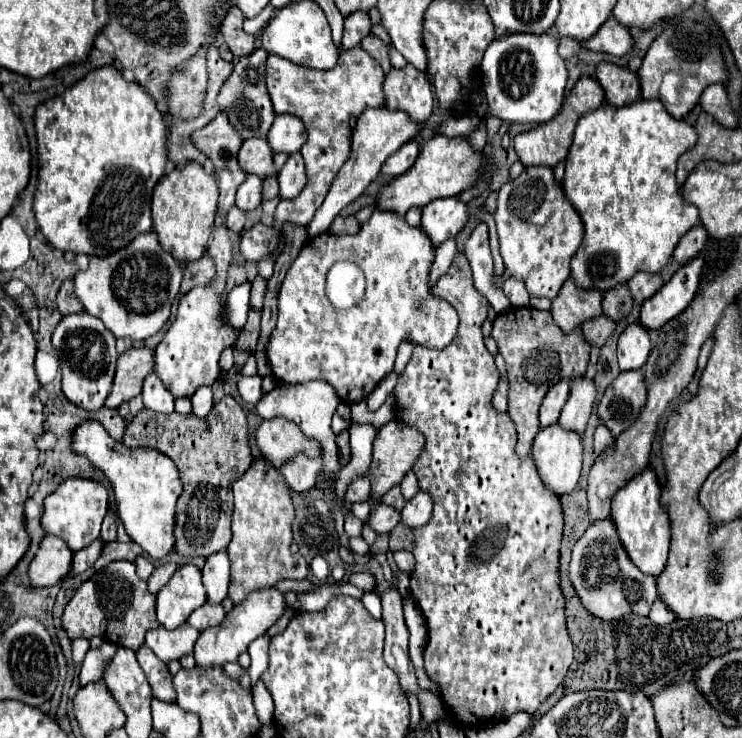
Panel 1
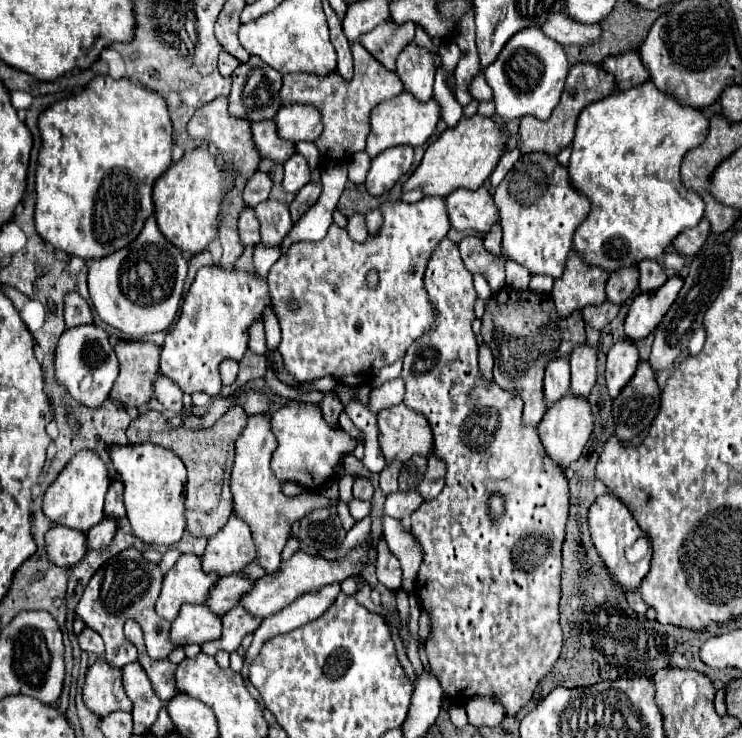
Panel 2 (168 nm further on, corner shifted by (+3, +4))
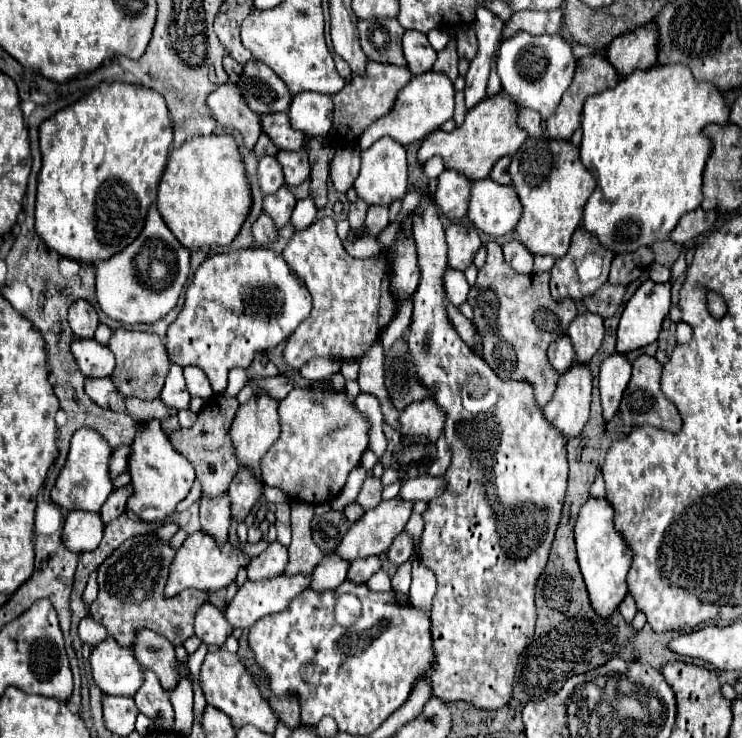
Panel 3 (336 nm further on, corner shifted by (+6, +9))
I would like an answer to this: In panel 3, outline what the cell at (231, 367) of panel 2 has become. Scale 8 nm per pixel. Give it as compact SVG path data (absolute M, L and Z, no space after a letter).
M231 369L229 371L229 385L227 385L225 393L229 393L229 397L237 397L247 381L249 381L249 377L247 377L245 369Z

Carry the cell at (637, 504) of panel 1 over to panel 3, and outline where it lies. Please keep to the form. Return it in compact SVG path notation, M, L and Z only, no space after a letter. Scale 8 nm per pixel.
M591 497L581 507L575 521L575 549L591 607L603 621L607 621L627 595L627 571L631 567L631 553L625 553L627 545L613 529L613 509L605 499Z

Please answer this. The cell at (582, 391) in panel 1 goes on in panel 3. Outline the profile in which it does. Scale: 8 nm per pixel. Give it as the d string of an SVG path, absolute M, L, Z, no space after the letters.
M585 311L571 321L567 333L573 341L577 363L589 363L603 341L603 317Z

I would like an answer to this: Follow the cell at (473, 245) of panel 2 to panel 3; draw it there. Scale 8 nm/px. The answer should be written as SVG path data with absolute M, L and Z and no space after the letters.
M449 225L445 229L447 237L447 265L457 271L465 271L481 247L481 239L475 229L463 225Z

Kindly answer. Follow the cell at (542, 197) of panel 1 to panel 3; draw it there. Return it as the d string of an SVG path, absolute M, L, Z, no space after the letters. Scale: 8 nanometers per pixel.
M529 137L521 145L521 149L513 155L509 173L511 173L511 179L513 179L513 187L517 189L517 195L523 203L523 215L521 215L517 227L515 227L519 241L525 243L527 249L533 255L553 255L555 259L563 257L569 249L573 231L581 223L581 213L583 213L585 201L591 197L591 193L597 185L595 177L581 165L579 147L575 147L567 139L557 141L557 139L533 139L533 137Z

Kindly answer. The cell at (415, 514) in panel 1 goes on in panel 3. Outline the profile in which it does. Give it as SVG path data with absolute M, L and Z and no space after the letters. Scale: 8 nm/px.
M441 437L437 441L437 459L435 463L429 467L429 475L443 475L447 471L451 463L451 453L449 453L449 443L445 441L445 437Z

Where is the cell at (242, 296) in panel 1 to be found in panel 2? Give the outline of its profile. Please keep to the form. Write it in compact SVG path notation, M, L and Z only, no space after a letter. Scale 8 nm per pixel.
M256 246L254 248L254 274L258 278L266 278L270 266L280 258L280 248L266 248L266 246Z

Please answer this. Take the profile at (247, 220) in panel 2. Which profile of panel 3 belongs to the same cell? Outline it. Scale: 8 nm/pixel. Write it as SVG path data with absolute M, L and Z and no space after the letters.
M263 213L263 215L255 221L255 225L253 225L253 237L255 237L255 245L259 245L259 247L277 241L279 229L273 225L273 219L271 219L267 213Z

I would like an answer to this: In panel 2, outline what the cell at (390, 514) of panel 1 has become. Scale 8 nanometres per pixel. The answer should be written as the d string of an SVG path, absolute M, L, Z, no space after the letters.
M394 492L386 496L384 514L392 518L404 518L404 516L410 516L412 510L416 510L420 504L422 504L422 498L418 492Z

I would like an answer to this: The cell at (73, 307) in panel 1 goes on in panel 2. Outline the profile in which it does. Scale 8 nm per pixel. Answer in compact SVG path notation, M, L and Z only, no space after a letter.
M70 292L64 298L64 320L66 320L66 328L94 322L92 320L92 308L88 306L88 302L78 292Z

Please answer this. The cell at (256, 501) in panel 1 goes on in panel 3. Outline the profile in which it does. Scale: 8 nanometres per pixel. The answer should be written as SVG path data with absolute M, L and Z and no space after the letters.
M259 391L255 397L245 401L243 405L239 405L233 425L231 425L231 439L237 449L237 461L241 465L249 465L249 469L253 469L257 475L261 475L261 469L259 469L261 457L267 453L269 445L273 445L273 441L277 441L277 437L279 437L277 405L279 403L267 391Z

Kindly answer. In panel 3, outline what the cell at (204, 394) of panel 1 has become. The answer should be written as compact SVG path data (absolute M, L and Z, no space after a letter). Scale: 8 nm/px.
M185 367L185 381L187 381L187 389L193 397L201 397L201 399L209 399L213 395L211 383L205 377L205 373L197 367Z

